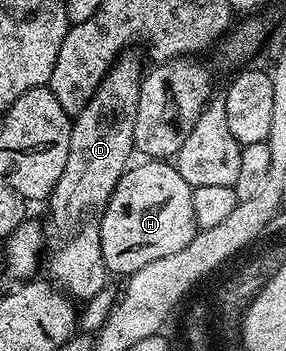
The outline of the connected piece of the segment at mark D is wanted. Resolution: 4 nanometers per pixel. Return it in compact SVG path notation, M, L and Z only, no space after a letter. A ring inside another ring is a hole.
M133 50L118 56L109 67L109 73L87 106L83 106L79 115L72 117L67 166L63 166L63 175L59 182L55 182L55 190L47 201L48 227L73 228L58 242L57 249L48 253L48 275L54 285L60 286L70 297L81 302L99 294L99 290L103 290L107 283L107 269L101 249L101 214L119 178L130 167L134 159L132 156L135 156L135 110L139 110L142 75L141 60Z

